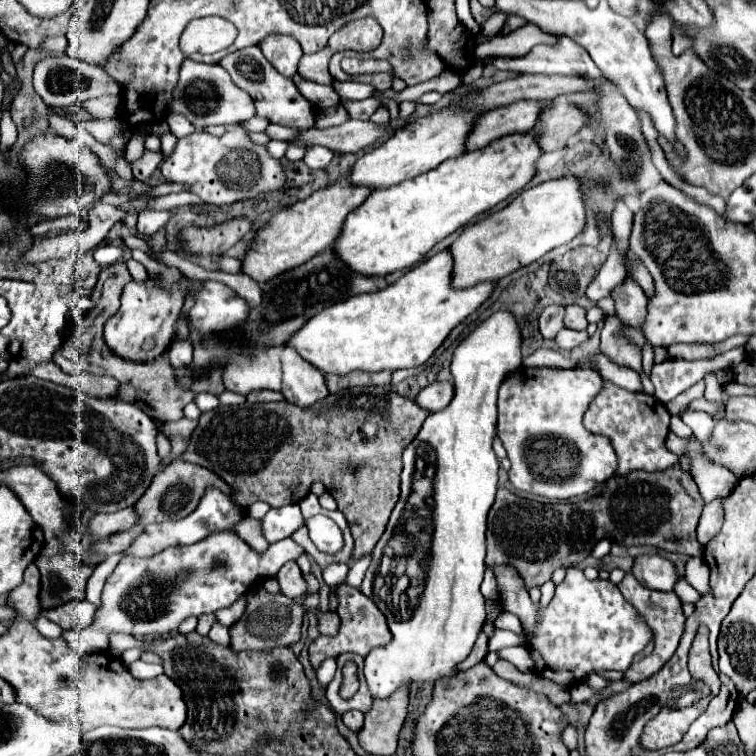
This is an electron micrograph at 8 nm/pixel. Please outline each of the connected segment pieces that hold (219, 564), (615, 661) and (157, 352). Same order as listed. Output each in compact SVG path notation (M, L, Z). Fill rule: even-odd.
M221 531L199 543L177 545L147 559L123 557L105 581L103 605L95 613L93 625L81 631L65 631L63 637L83 657L85 653L107 649L107 635L113 631L133 637L173 633L189 615L215 613L233 605L253 583L276 577L287 561L295 561L301 553L303 549L293 539L283 539L269 545L263 555L257 555L239 535Z
M495 565L493 573L503 611L517 615L527 631L527 649L533 659L533 669L561 687L571 687L593 673L613 669L625 671L633 657L653 639L651 629L611 581L589 581L581 569L569 567L563 583L555 589L551 603L539 607L539 603L531 601L529 591L513 565Z
M153 279L147 283L131 281L121 295L121 307L119 307L117 315L107 319L107 323L105 323L105 329L103 329L105 345L117 357L123 357L127 361L151 363L151 361L159 359L167 351L167 347L173 339L175 323L179 319L183 299L185 299L185 291L177 283L169 291L165 291Z

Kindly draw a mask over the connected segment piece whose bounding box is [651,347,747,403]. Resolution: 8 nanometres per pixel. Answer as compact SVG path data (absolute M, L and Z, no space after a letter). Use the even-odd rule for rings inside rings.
M737 347L727 353L715 355L711 359L667 359L663 363L655 363L651 369L651 381L655 385L655 397L663 403L675 399L679 393L689 389L693 383L705 377L709 371L717 369L733 369L745 359L745 349Z

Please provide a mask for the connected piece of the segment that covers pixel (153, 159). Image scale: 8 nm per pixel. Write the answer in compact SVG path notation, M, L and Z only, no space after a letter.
M145 151L143 157L133 165L133 175L135 179L139 181L145 181L157 167L159 163L163 161L163 155L161 153L153 153L153 151Z

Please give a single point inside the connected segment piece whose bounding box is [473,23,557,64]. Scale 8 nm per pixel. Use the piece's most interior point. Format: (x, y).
(518, 43)

